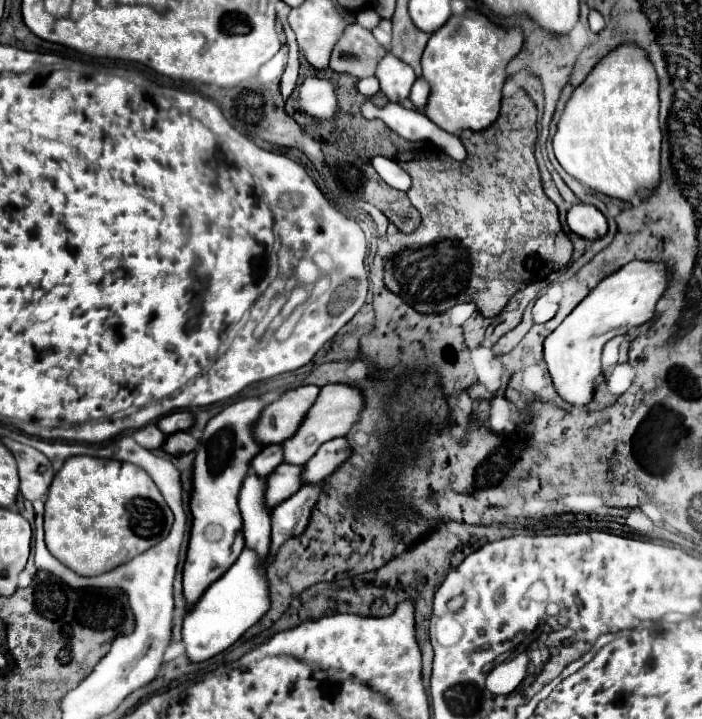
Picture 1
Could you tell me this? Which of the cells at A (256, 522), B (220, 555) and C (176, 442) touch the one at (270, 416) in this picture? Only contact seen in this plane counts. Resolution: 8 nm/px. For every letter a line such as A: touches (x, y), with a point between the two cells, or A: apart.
A: apart
B: touches (252, 427)
C: apart

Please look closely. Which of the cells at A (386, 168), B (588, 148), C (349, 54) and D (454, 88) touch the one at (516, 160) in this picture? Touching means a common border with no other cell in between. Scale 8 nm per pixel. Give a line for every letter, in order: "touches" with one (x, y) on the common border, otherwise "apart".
A: touches (406, 173)
B: apart
C: apart
D: touches (488, 126)

